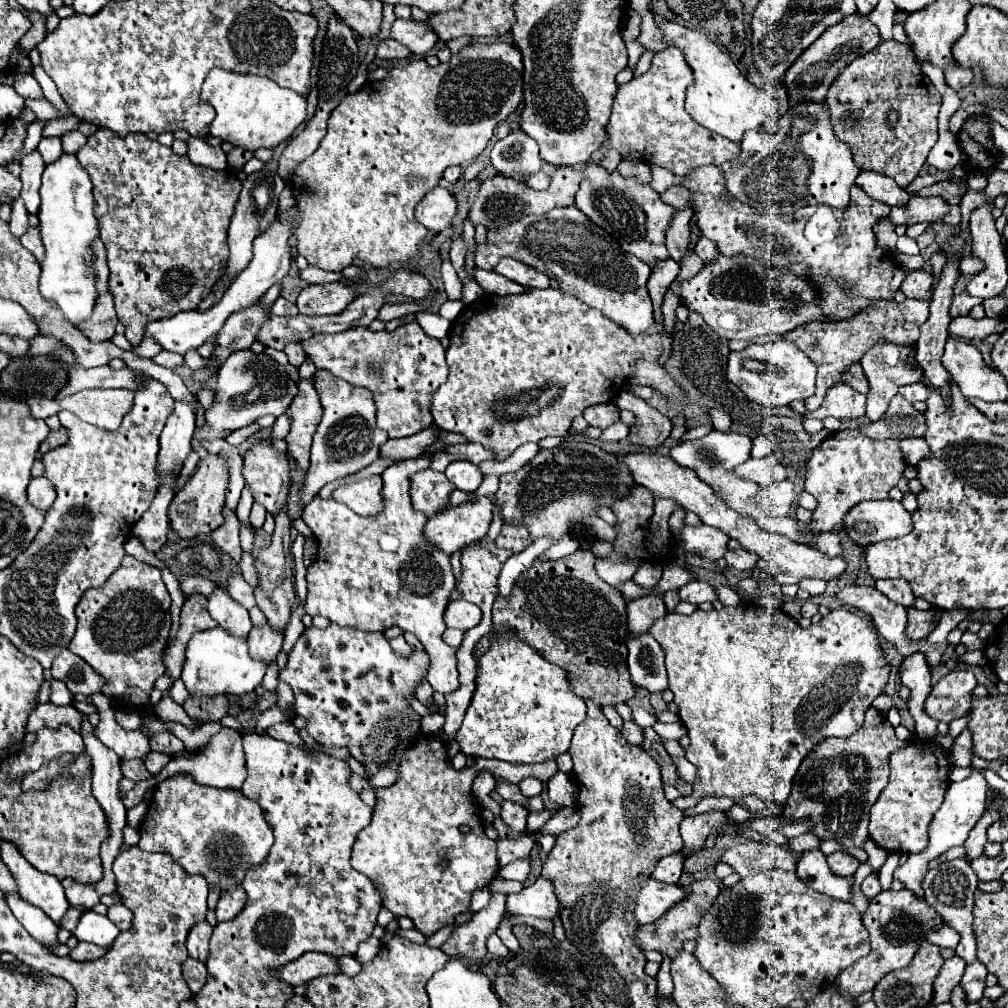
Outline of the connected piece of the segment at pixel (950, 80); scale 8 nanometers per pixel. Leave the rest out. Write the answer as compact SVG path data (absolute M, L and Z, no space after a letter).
M951 66L951 70L945 70L945 84L953 90L959 90L963 86L969 86L973 82L973 70L971 68L961 68L961 66Z

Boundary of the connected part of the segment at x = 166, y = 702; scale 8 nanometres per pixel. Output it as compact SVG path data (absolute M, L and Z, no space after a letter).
M167 690L163 692L161 702L155 706L155 714L157 714L161 720L165 720L165 722L179 722L179 724L183 724L183 726L187 726L187 728L191 728L191 730L197 728L195 722L193 722L193 720L187 716L187 712L183 710L183 706L177 704L177 702L169 696Z

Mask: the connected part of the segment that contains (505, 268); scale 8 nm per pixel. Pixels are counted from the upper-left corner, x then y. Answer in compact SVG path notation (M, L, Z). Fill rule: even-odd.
M503 258L497 264L495 272L513 280L513 282L519 282L525 288L547 288L549 286L547 274L543 274L543 272L531 268L531 266L525 266L523 262L517 262L513 258Z

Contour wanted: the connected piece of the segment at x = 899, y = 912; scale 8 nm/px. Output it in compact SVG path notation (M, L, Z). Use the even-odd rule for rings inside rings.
M883 890L869 902L869 908L861 916L871 936L871 952L839 974L837 986L843 996L859 996L873 990L885 974L905 968L911 962L915 950L919 950L919 942L923 942L929 932L945 926L939 914L935 914L935 910L931 910L931 906L927 906L927 902L917 898L911 890Z

